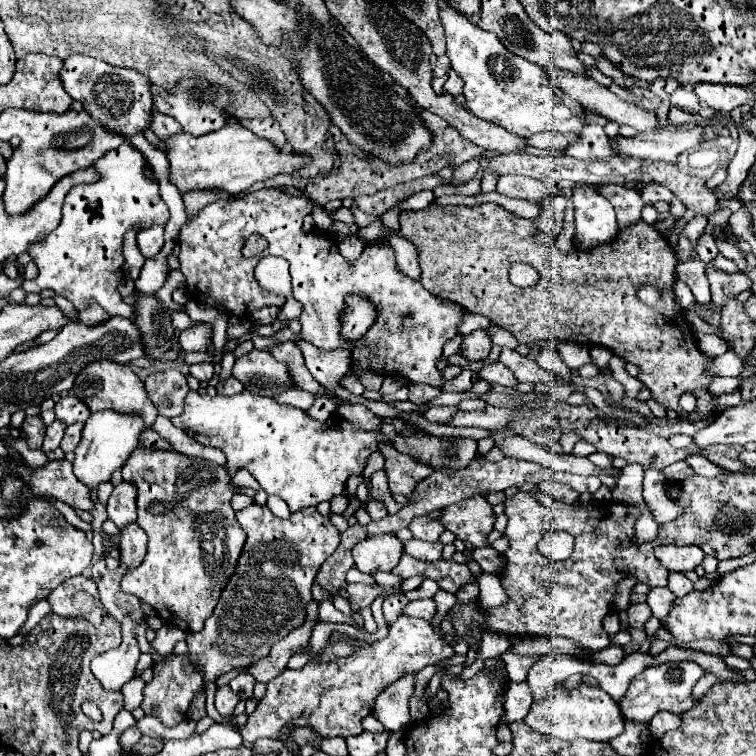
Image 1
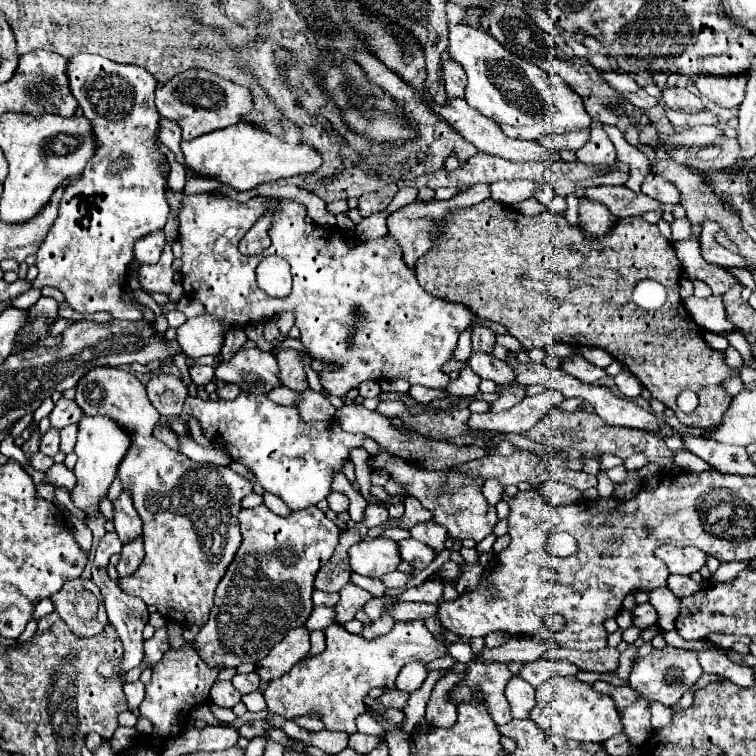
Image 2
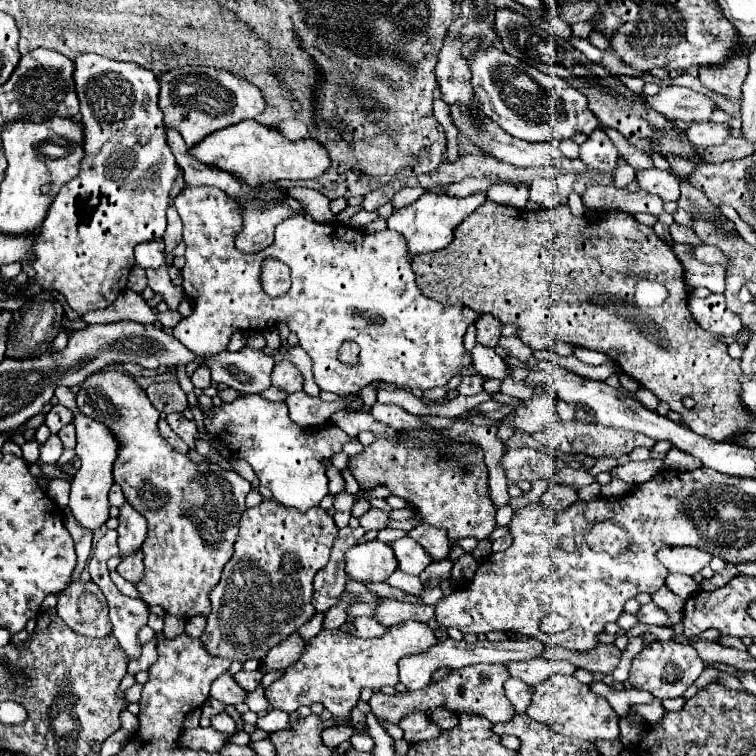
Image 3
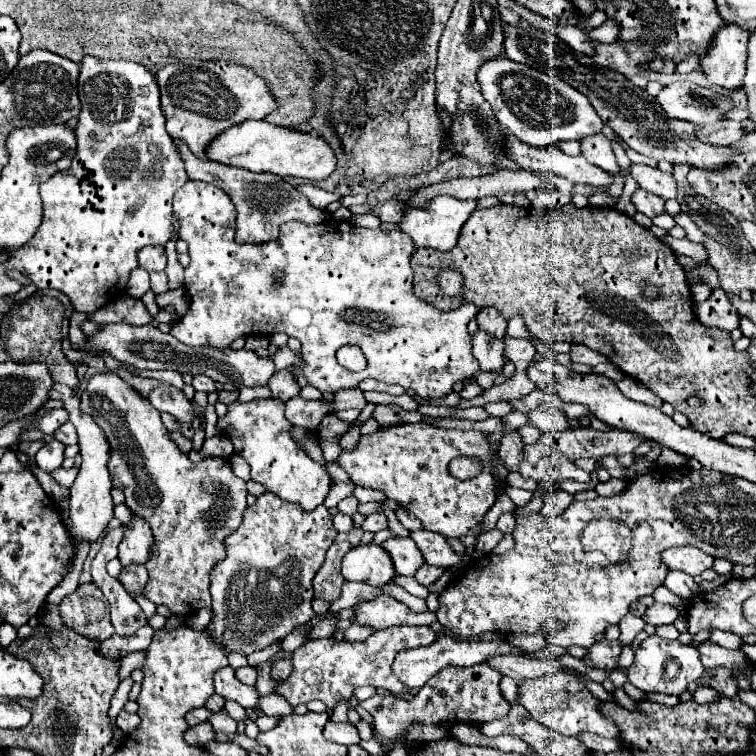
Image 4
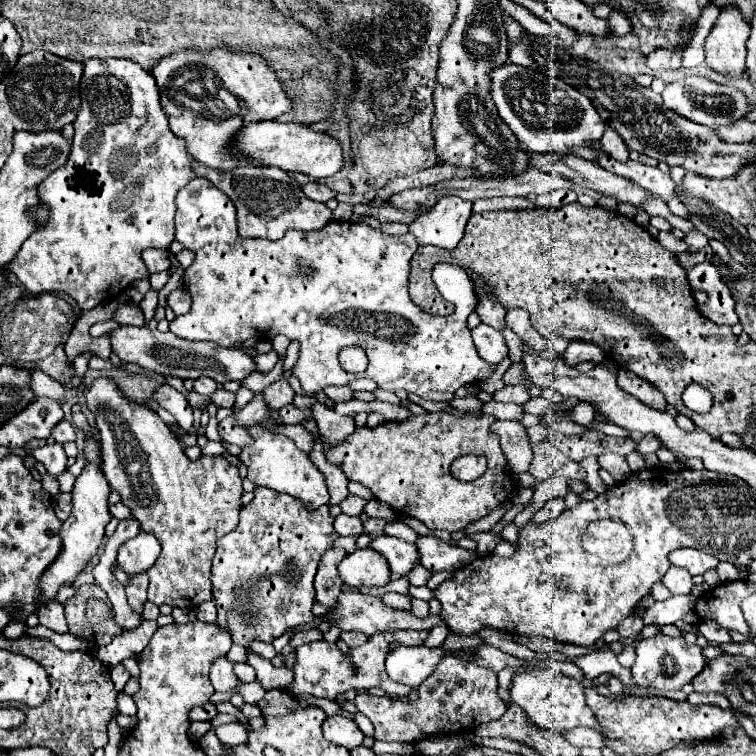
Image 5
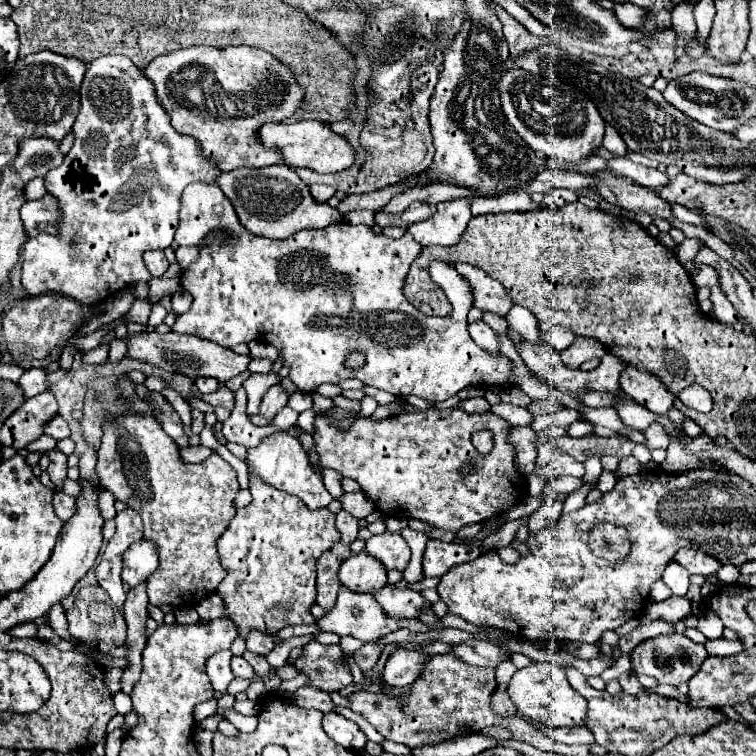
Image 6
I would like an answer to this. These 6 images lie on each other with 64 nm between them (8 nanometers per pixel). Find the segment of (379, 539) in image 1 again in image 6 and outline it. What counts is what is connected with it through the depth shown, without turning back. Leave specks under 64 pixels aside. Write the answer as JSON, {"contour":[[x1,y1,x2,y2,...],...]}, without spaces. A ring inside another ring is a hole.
{"contour":[[366,552,354,554,340,566,340,582,352,592,374,592,386,584,386,568]]}

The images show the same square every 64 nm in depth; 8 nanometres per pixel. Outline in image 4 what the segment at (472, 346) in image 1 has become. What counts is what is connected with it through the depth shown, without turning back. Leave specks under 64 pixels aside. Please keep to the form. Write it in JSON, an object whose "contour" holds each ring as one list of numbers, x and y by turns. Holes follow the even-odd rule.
{"contour":[[482,308,476,316,478,326,490,334,494,334,496,338,504,338,506,336,506,320,500,316,500,312,496,308]]}

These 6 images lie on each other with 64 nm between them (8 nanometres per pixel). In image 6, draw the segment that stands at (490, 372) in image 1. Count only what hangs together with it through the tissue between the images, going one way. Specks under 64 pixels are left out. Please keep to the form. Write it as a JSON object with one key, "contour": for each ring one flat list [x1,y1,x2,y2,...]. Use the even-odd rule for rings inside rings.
{"contour":[[482,320,478,322,472,322,470,324,470,336,476,344,480,344,480,348,486,348,488,352,498,352,498,336,496,332,484,324]]}

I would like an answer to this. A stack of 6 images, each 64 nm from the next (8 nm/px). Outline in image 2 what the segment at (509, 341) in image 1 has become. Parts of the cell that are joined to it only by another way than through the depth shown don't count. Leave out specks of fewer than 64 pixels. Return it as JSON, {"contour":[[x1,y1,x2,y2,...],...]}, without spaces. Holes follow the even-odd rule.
{"contour":[[510,334,498,336,498,344,502,344,506,350,510,350,510,352,514,352,514,354,522,352,522,344,520,344,520,342,518,342,514,336,510,336]]}

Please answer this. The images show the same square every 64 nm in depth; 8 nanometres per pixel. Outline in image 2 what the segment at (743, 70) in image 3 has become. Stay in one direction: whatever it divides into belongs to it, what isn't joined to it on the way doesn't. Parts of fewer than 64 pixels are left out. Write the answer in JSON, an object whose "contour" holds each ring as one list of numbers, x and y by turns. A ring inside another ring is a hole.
{"contour":[[745,74,730,78,698,76,694,82,702,96,708,96,724,108,732,108,744,100,744,84,747,83,747,77]]}

